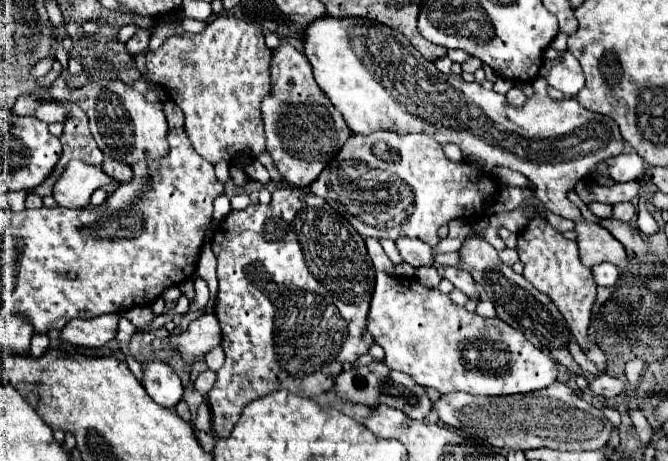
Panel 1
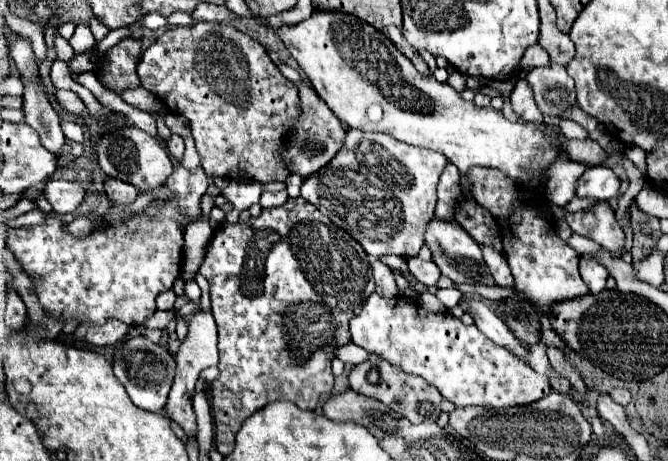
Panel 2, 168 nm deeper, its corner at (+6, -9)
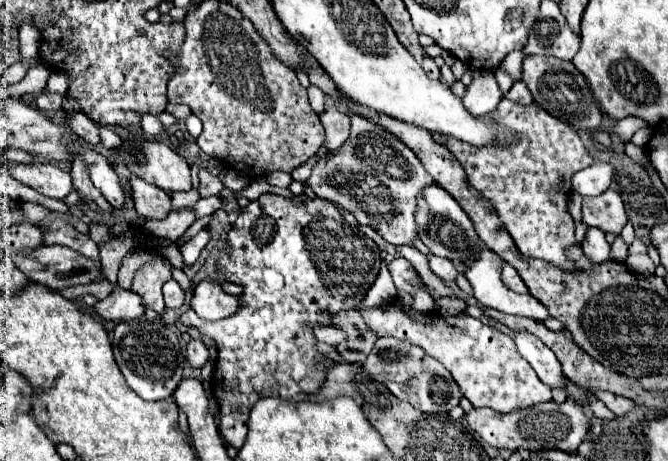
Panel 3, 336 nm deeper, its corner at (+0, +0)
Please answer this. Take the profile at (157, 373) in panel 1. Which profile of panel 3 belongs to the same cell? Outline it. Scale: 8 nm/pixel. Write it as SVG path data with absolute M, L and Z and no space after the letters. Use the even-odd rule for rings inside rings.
M145 316L139 320L119 322L113 330L113 354L115 362L129 388L135 390L143 400L165 400L177 388L183 378L183 352L175 332L171 332L161 322L151 322Z

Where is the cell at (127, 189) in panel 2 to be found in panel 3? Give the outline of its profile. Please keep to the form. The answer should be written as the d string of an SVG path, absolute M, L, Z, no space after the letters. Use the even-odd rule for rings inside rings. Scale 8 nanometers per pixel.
M131 176L129 184L131 184L135 208L141 216L155 218L155 220L167 218L167 214L171 212L171 196L165 190L147 184L137 176Z

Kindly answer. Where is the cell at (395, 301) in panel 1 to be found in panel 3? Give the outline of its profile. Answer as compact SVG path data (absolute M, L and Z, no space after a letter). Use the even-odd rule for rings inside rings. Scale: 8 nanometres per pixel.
M389 302L379 308L363 308L361 316L369 324L377 336L393 336L399 340L407 340L415 346L421 346L429 356L437 358L455 378L463 396L475 408L493 408L497 412L513 412L517 408L529 408L541 402L551 400L551 388L545 386L531 364L517 352L513 340L471 318L463 316L433 316L433 324L425 324L421 320L413 320L397 302Z

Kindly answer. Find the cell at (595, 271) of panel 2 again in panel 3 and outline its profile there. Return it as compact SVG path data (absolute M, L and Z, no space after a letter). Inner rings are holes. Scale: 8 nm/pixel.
M587 228L587 234L581 242L581 248L595 264L601 264L601 262L609 260L609 250L611 248L605 240L605 232L599 230L599 228Z

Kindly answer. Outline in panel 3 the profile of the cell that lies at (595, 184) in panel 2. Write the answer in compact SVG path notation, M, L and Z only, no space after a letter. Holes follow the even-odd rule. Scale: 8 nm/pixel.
M597 160L589 168L573 176L573 192L579 196L597 196L609 188L611 180L613 180L613 166Z

